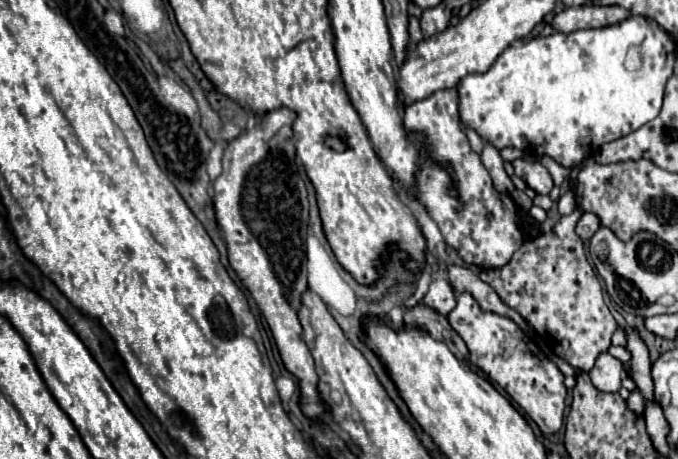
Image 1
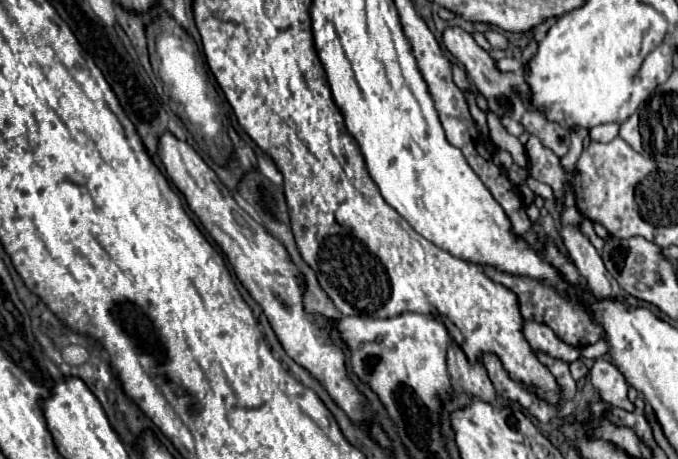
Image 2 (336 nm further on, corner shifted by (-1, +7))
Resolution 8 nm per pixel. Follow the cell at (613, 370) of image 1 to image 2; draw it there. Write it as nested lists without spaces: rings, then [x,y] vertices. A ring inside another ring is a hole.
[[[605,358],[595,360],[591,368],[591,384],[601,394],[601,398],[611,406],[623,408],[627,412],[635,410],[633,402],[627,398],[627,388],[629,388],[627,380],[611,360]]]

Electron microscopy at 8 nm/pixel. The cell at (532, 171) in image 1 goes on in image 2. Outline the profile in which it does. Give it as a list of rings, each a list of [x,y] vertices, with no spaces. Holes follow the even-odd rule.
[[[493,112],[487,114],[487,122],[489,122],[489,136],[491,136],[493,144],[495,144],[499,150],[507,150],[507,152],[513,156],[513,162],[515,162],[517,166],[527,168],[527,154],[525,154],[523,144],[521,144],[515,136],[511,136],[511,134],[501,126],[499,118],[497,118]]]

